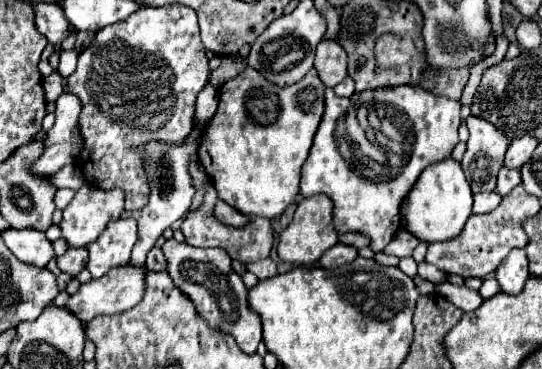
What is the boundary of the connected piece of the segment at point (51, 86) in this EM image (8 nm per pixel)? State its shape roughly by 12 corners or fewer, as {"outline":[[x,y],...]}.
{"outline":[[52,72],[42,80],[46,102],[56,102],[62,76]]}

